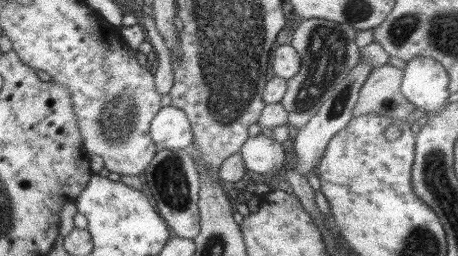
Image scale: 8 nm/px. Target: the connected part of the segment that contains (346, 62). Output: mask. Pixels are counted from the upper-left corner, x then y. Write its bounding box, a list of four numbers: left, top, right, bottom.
[281,18,359,129]

